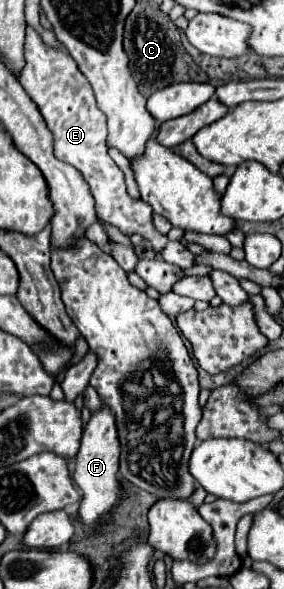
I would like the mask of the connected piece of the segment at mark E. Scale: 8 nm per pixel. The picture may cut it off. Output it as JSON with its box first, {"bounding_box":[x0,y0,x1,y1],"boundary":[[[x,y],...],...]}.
{"bounding_box":[20,28,168,256],"boundary":[[[34,28],[26,30],[24,44],[24,60],[26,66],[20,74],[20,84],[30,94],[30,98],[38,104],[50,132],[54,134],[54,154],[58,160],[72,164],[90,186],[90,192],[96,200],[96,214],[106,224],[118,228],[122,234],[132,236],[140,234],[152,242],[156,256],[164,250],[168,243],[167,235],[160,234],[150,222],[150,208],[142,200],[134,200],[126,192],[124,176],[114,160],[108,156],[106,148],[106,120],[98,110],[92,86],[78,70],[76,62],[66,54],[54,48],[48,48]]]}

